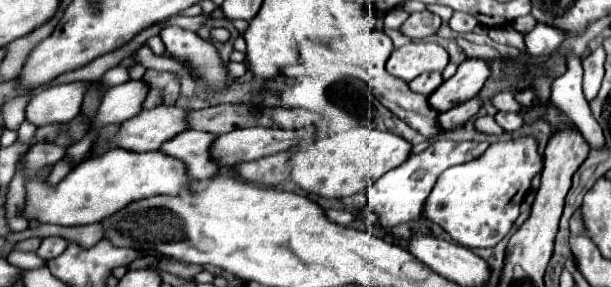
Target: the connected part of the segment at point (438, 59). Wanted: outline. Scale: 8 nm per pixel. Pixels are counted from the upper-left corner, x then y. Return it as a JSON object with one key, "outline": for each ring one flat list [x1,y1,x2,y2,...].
{"outline":[[407,43,391,53,387,71,403,81,411,81,425,71,443,71,447,63,449,55,443,47,435,43]]}

